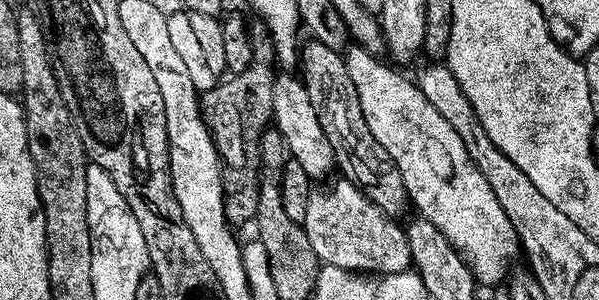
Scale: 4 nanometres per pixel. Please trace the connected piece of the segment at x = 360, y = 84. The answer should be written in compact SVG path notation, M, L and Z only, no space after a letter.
M355 46L345 52L346 72L352 77L352 85L356 85L356 93L360 101L360 109L364 113L364 121L368 121L368 129L372 137L392 157L394 167L400 173L400 177L406 186L406 194L409 202L418 206L417 214L423 219L432 221L444 237L452 244L462 258L470 267L475 280L482 283L498 283L507 278L513 261L520 255L520 244L518 234L508 221L508 213L500 209L500 201L496 201L496 193L492 193L492 185L480 173L480 169L468 157L468 149L464 149L464 141L460 141L460 133L436 113L436 109L424 97L422 90L418 88L417 82L405 79L393 71L393 66L385 67L370 52L363 47Z

